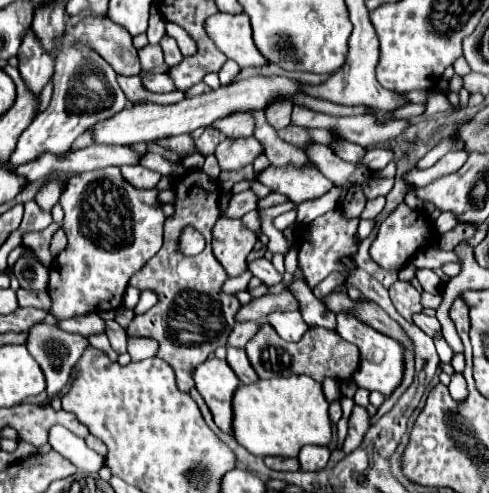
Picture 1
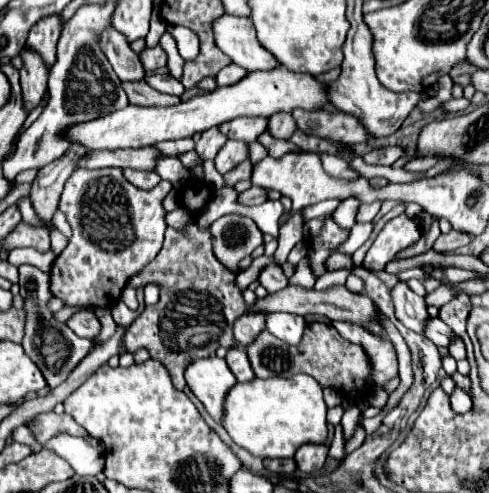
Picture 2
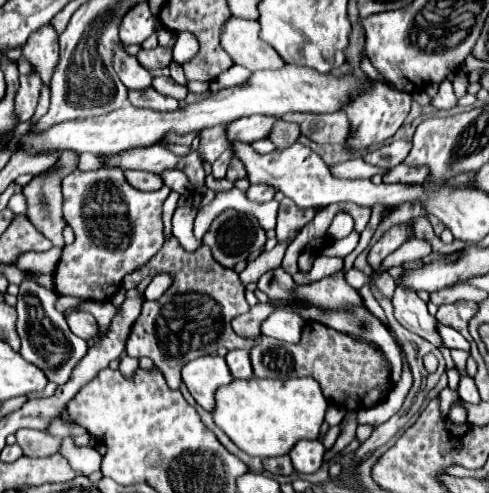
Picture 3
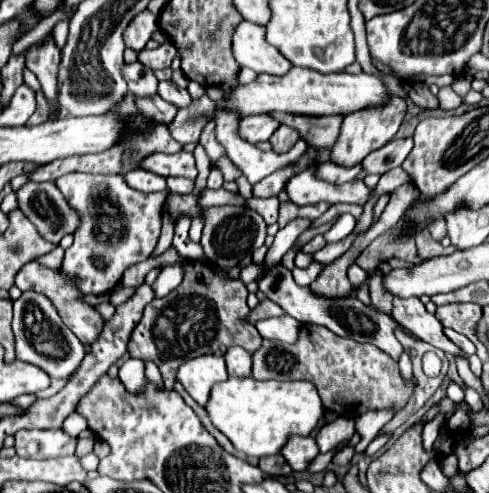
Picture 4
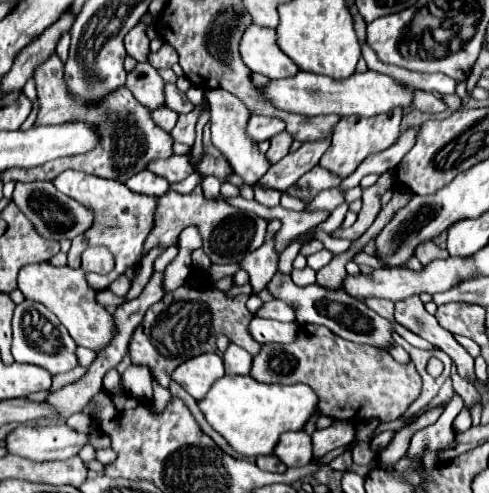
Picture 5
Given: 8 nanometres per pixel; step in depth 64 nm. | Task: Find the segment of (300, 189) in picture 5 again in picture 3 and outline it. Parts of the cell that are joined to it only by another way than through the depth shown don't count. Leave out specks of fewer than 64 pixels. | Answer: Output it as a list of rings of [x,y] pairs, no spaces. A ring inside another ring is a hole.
[[[354,158],[354,160],[346,160],[340,164],[332,164],[330,166],[332,176],[336,178],[372,178],[374,174],[386,174],[388,170],[380,170],[376,166],[366,164],[362,158]]]

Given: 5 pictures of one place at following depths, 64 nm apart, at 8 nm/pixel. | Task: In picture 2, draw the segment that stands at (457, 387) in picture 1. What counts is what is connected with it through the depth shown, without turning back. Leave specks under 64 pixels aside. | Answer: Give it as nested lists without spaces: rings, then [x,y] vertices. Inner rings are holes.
[[[456,388],[452,398],[450,398],[450,406],[452,406],[454,412],[464,414],[464,412],[468,412],[472,408],[472,400],[470,400],[470,396],[462,388]]]

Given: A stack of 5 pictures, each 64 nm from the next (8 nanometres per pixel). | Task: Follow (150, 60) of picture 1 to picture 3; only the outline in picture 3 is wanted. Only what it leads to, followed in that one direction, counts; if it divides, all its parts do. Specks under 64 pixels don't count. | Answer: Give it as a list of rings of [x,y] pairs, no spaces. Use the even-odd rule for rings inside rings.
[[[154,48],[154,50],[140,50],[138,52],[138,62],[146,70],[156,70],[156,68],[166,68],[172,62],[172,48]]]

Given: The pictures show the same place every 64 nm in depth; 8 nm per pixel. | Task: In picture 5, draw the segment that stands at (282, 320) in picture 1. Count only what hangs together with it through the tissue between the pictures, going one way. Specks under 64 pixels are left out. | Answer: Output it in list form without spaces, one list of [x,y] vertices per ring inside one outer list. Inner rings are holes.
[[[252,318],[248,324],[250,336],[260,344],[288,344],[296,338],[296,322],[278,322],[268,318]]]

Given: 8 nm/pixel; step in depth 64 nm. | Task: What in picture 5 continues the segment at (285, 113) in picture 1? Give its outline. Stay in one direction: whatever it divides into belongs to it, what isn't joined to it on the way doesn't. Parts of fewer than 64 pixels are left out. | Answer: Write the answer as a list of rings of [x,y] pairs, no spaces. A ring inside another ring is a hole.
[[[282,132],[278,136],[274,136],[270,140],[270,148],[266,152],[268,156],[268,162],[270,164],[276,164],[280,158],[284,158],[288,152],[290,152],[290,144],[292,144],[292,136],[288,132]]]

